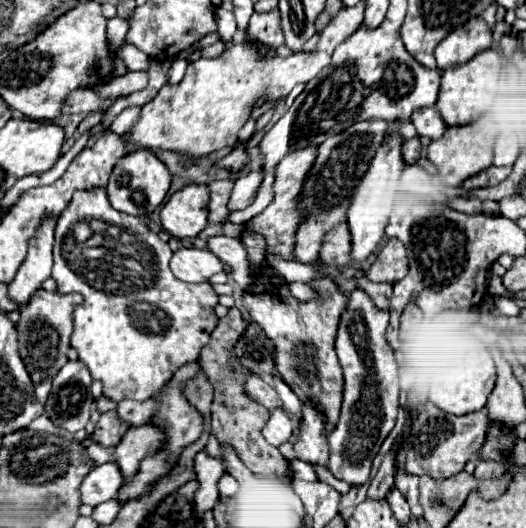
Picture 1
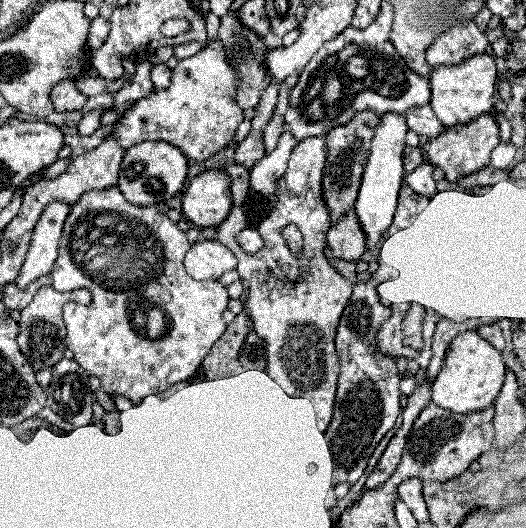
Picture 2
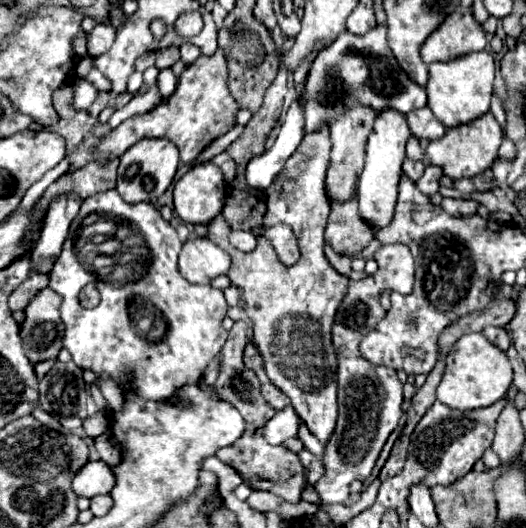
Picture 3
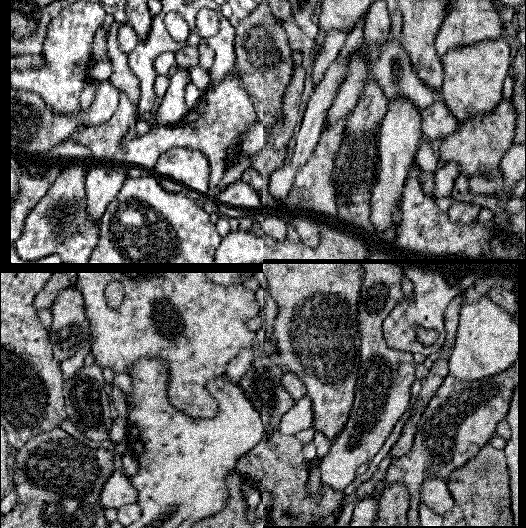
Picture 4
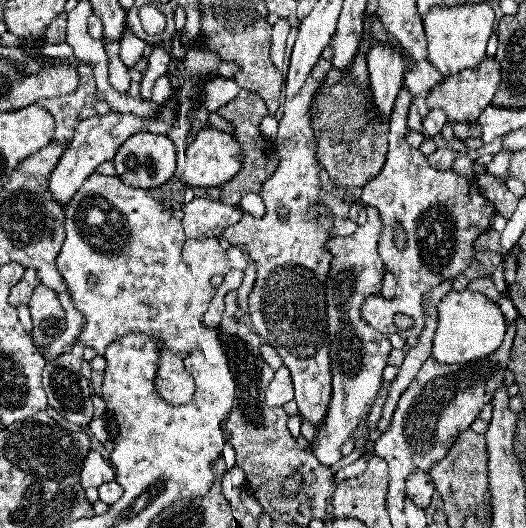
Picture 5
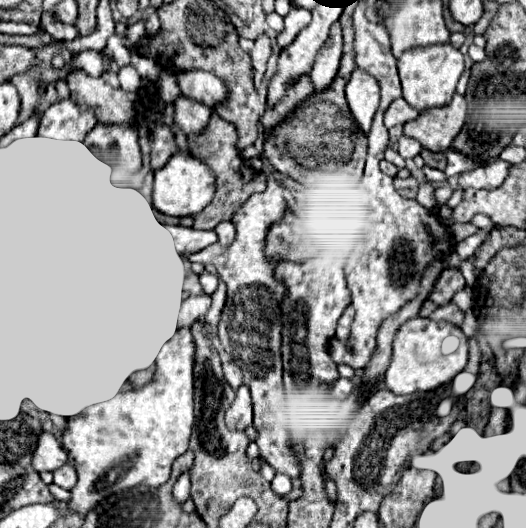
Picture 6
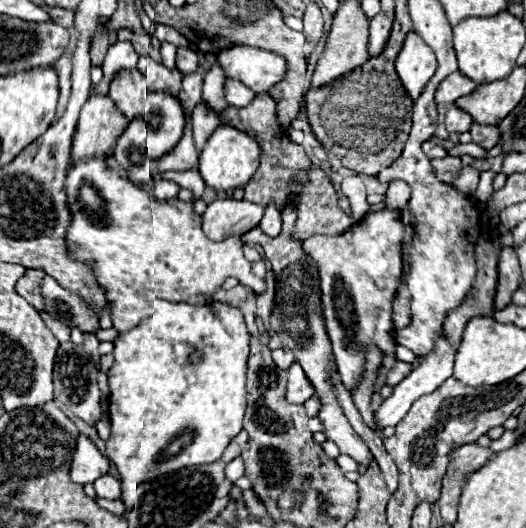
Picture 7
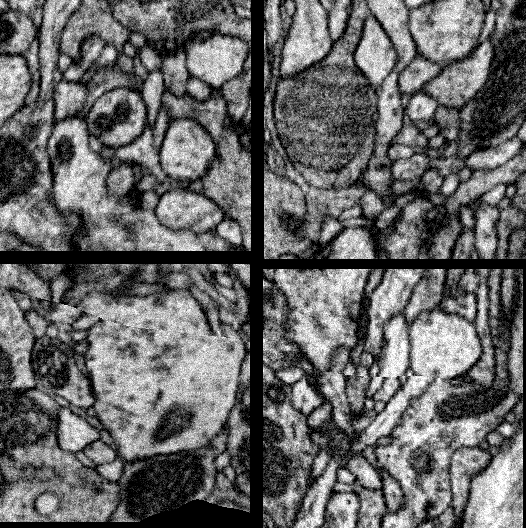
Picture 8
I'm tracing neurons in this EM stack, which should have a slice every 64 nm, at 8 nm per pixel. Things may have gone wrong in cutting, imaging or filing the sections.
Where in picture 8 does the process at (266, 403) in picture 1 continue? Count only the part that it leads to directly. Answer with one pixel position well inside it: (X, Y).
(291, 377)

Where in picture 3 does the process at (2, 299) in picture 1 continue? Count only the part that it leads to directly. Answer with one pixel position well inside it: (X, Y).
(21, 298)

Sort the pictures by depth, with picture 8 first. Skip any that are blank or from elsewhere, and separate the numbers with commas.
8, 7, 6, 5, 4, 3, 2, 1

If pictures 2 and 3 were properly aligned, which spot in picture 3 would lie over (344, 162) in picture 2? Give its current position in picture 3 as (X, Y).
(343, 167)

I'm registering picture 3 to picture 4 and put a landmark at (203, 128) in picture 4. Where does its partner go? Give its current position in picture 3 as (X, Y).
(176, 121)

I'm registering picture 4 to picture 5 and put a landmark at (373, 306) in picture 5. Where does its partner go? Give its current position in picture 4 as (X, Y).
(398, 324)

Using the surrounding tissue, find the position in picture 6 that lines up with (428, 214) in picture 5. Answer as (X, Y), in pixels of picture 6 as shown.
(396, 236)

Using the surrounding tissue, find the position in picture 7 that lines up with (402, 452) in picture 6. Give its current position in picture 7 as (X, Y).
(458, 436)

